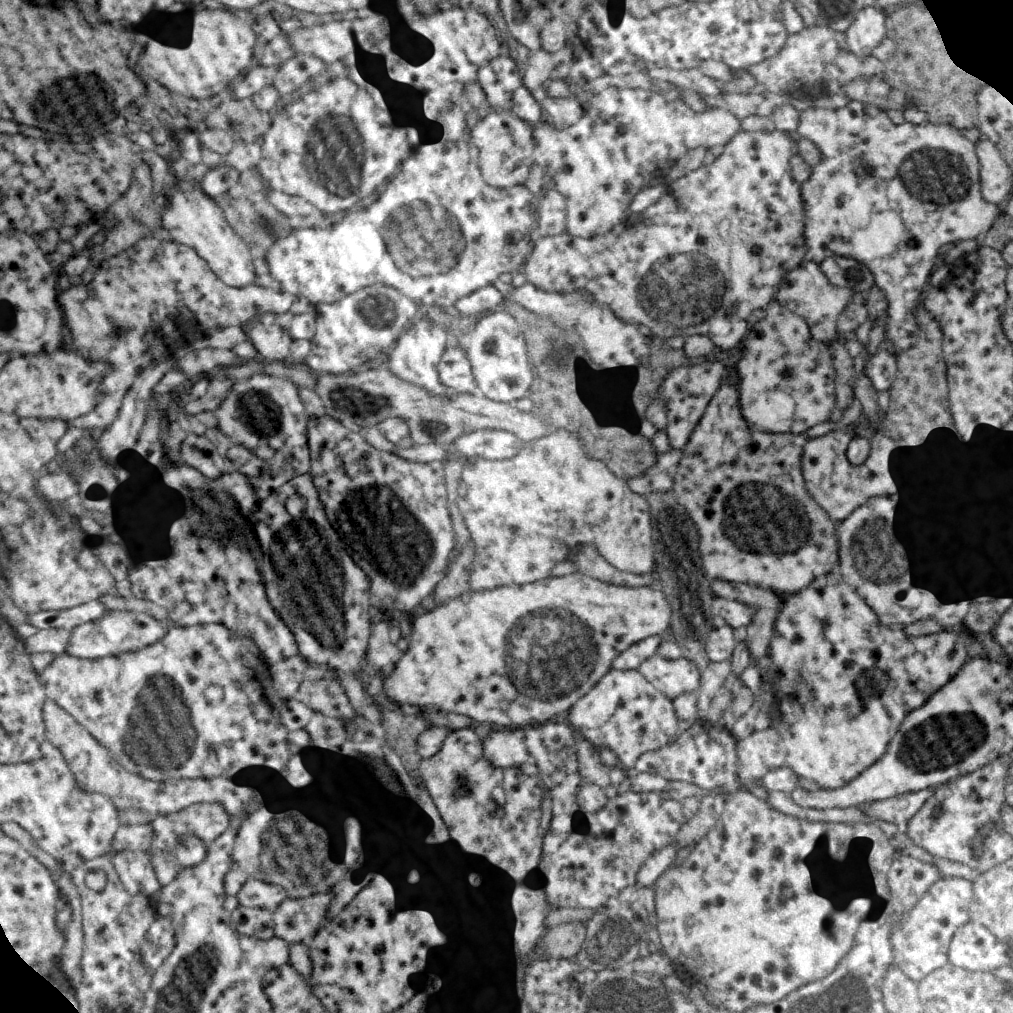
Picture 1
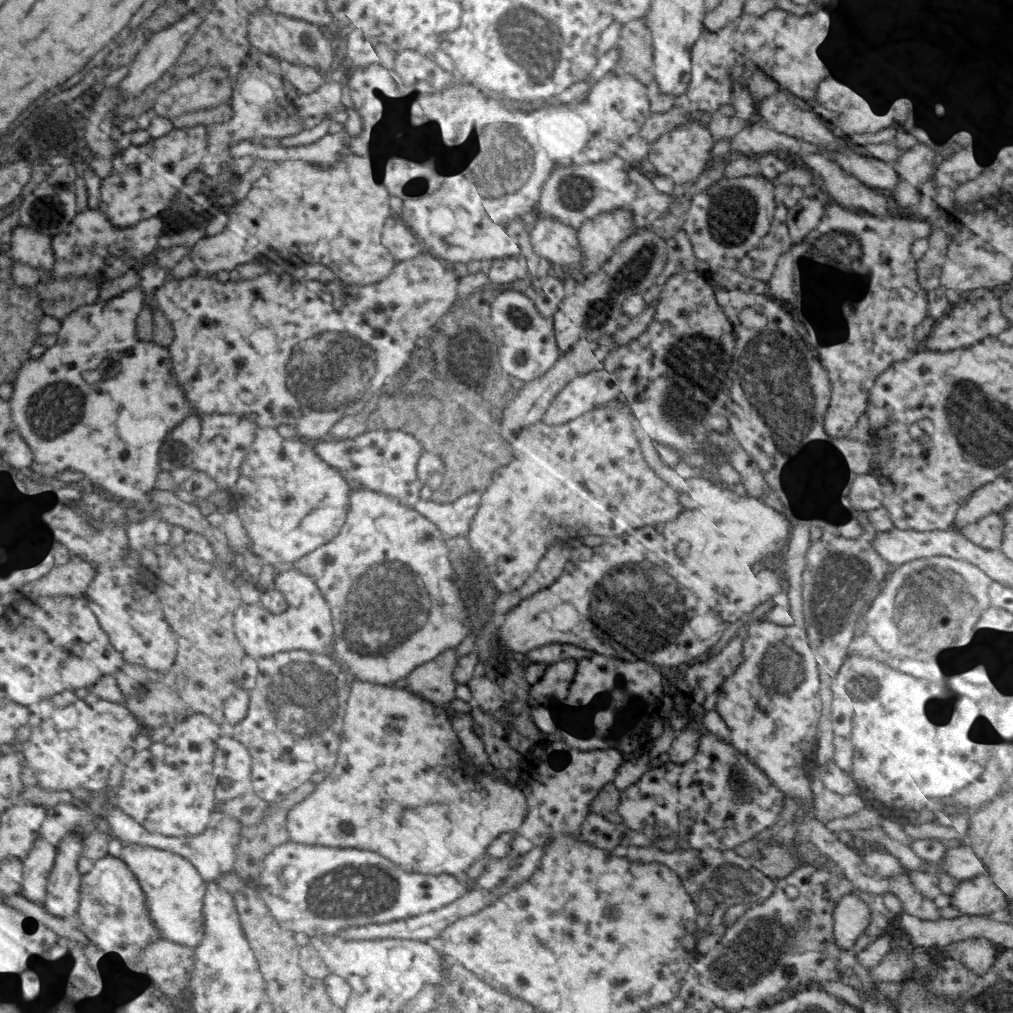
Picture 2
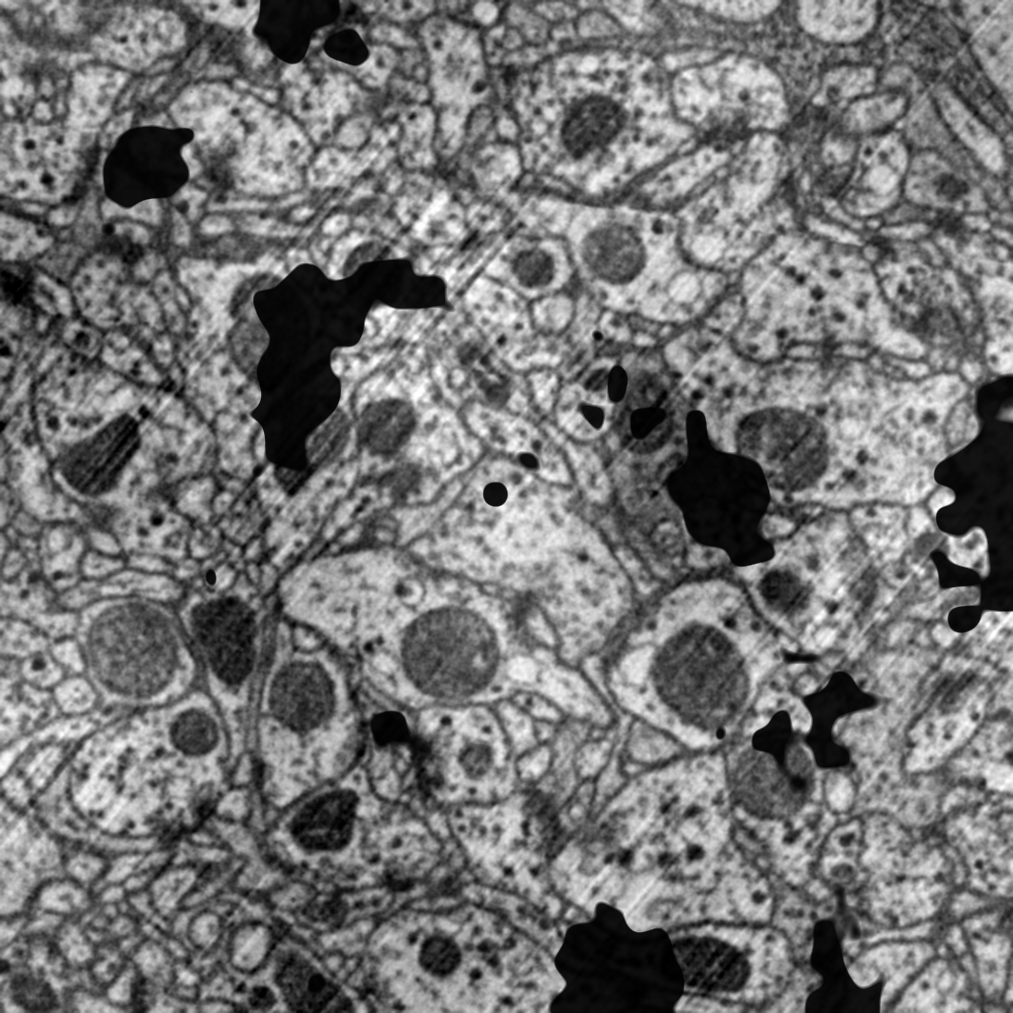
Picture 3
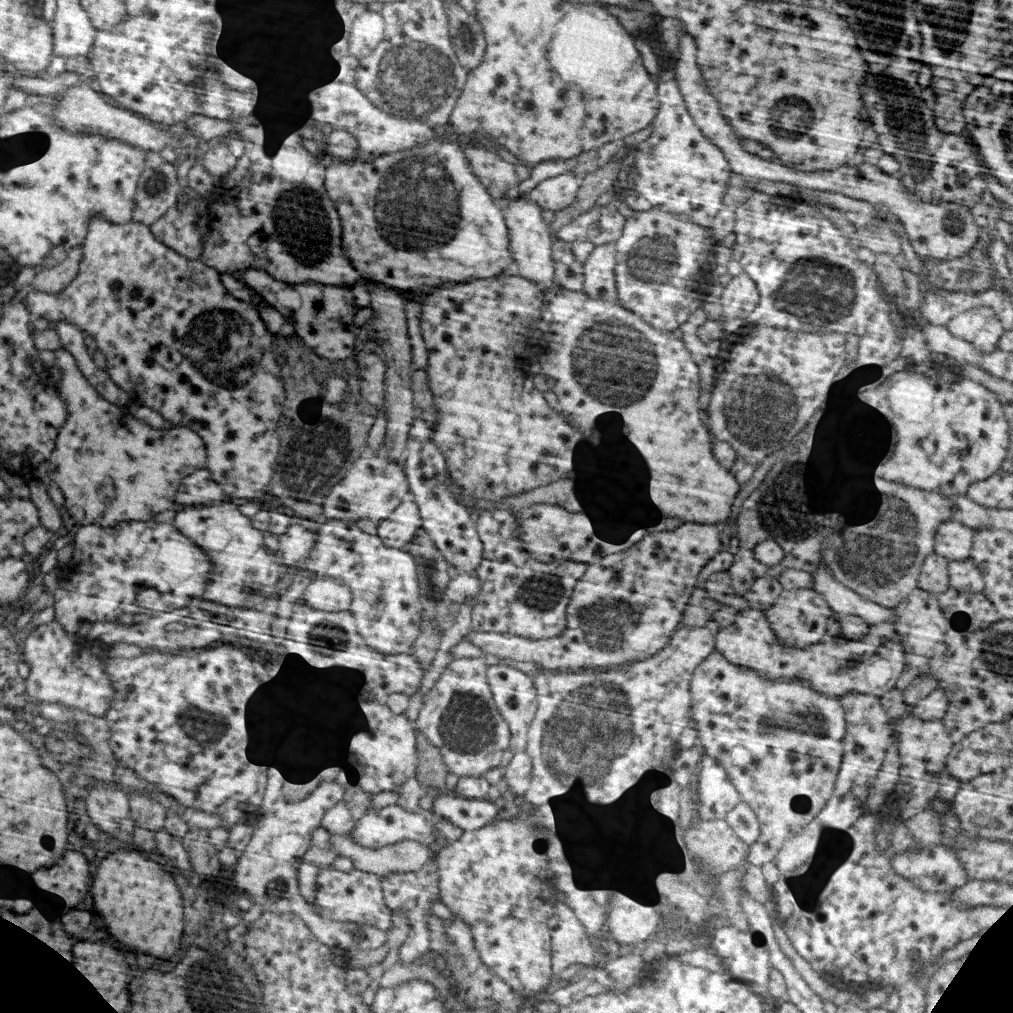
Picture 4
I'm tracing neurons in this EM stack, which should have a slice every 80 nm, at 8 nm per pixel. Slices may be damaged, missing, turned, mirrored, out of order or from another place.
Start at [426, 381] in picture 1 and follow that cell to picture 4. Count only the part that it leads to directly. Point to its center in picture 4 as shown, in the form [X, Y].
[326, 595]

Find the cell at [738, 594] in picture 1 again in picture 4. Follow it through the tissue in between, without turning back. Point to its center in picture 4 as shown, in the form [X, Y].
[498, 175]

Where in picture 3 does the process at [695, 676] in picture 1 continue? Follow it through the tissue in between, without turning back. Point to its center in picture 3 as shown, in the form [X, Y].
[518, 726]

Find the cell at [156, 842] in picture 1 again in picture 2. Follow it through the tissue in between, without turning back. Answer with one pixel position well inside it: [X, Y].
[988, 533]

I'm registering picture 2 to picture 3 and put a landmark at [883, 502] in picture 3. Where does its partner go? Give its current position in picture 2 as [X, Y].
[222, 414]

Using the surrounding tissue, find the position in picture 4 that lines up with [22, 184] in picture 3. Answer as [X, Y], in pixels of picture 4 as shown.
[710, 991]

